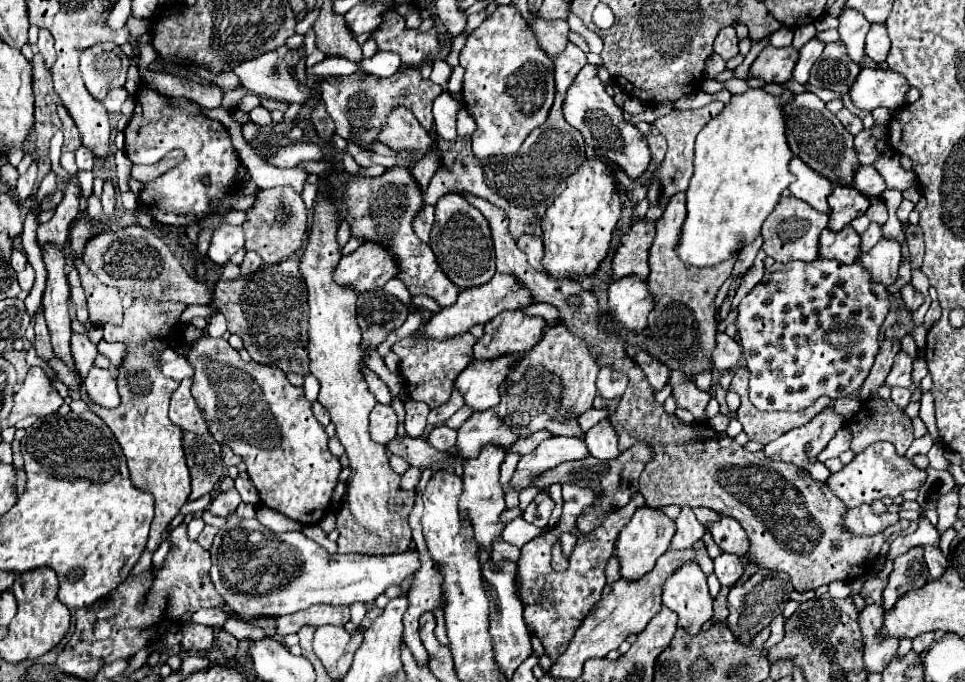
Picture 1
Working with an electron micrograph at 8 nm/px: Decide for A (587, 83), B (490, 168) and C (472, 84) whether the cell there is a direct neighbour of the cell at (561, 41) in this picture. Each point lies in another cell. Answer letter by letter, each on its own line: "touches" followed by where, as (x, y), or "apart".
A: apart
B: touches (562, 51)
C: touches (538, 41)

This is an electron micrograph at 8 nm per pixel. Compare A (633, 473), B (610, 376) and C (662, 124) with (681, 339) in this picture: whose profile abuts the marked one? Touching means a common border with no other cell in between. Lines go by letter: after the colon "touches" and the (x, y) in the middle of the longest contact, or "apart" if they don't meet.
A: apart
B: apart
C: touches (674, 194)

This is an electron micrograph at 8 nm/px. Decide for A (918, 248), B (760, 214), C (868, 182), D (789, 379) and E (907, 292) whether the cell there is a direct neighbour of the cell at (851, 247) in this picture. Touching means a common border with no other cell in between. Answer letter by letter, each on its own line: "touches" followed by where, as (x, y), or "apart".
A: apart
B: apart
C: apart
D: touches (838, 261)
E: apart

